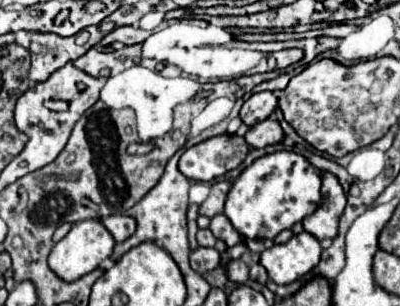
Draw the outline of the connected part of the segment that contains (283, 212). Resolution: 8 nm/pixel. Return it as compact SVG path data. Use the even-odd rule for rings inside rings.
M278 151L256 159L234 181L224 213L234 223L236 231L246 239L274 239L282 229L290 229L296 221L318 209L320 195L320 171L310 165L302 155L292 151Z

